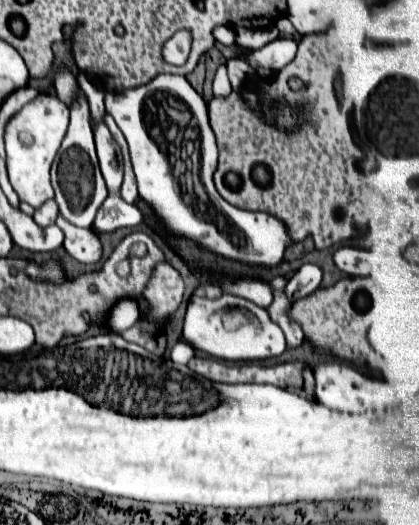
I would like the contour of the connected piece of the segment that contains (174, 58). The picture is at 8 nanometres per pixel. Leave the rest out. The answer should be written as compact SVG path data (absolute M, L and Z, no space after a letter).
M181 30L164 43L162 55L172 65L184 64L191 50L192 36L188 30Z

